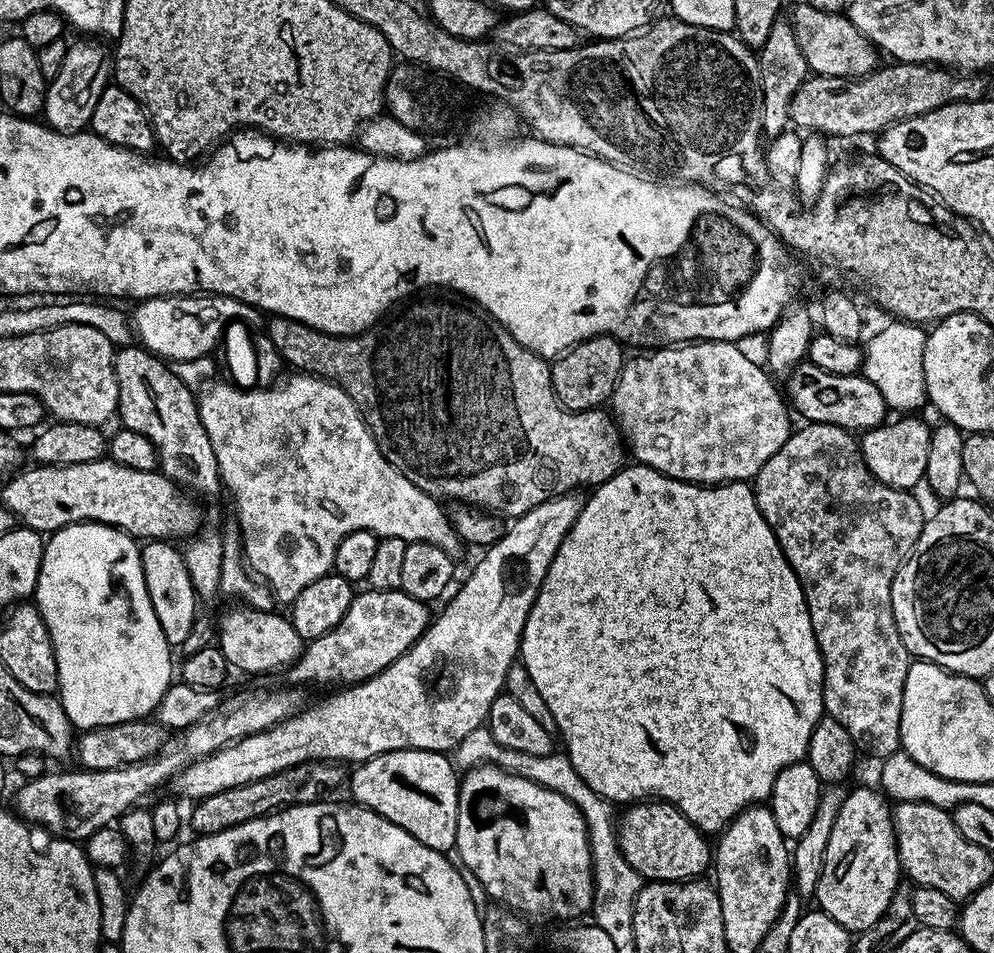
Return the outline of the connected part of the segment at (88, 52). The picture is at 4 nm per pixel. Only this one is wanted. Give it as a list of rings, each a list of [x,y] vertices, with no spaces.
[[[88,38],[81,39],[82,42],[73,41],[66,52],[65,61],[62,62],[62,67],[58,74],[51,77],[47,88],[46,102],[44,103],[44,111],[42,113],[45,123],[58,132],[76,132],[85,129],[92,121],[94,114],[95,103],[98,102],[98,97],[102,94],[102,90],[106,88],[110,82],[112,72],[112,62],[110,54],[104,47],[90,42]]]

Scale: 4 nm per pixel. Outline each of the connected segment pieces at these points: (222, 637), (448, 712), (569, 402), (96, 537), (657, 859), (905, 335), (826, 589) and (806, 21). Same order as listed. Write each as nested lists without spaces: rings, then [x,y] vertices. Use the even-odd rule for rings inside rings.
[[[239,607],[218,620],[218,646],[229,665],[240,672],[276,672],[295,664],[304,651],[305,641],[294,630],[291,619],[283,620],[276,610]]]
[[[573,490],[550,498],[546,502],[542,502],[538,506],[534,506],[526,514],[515,517],[511,521],[512,524],[503,529],[500,539],[492,544],[487,545],[484,557],[476,564],[476,569],[469,574],[464,580],[464,585],[460,589],[457,587],[451,593],[452,601],[441,610],[440,613],[435,613],[434,619],[429,623],[420,637],[414,642],[414,646],[410,646],[410,650],[406,650],[406,654],[394,661],[390,666],[386,666],[386,670],[382,670],[376,676],[372,676],[368,680],[363,680],[360,684],[341,687],[333,694],[329,700],[324,701],[318,705],[317,708],[309,707],[307,710],[301,710],[290,719],[282,721],[280,724],[275,724],[272,728],[262,730],[258,734],[250,734],[246,738],[242,738],[233,744],[227,744],[222,750],[218,750],[214,754],[210,754],[201,760],[195,760],[193,764],[188,764],[184,769],[174,778],[174,785],[176,784],[175,795],[177,797],[185,796],[188,802],[195,802],[201,800],[203,796],[210,794],[218,794],[222,790],[230,790],[234,786],[246,786],[246,782],[258,782],[258,778],[270,778],[270,774],[278,774],[282,770],[290,770],[290,766],[298,766],[305,764],[311,760],[330,760],[333,762],[345,762],[344,760],[352,760],[351,762],[363,762],[374,758],[378,754],[386,754],[394,750],[406,750],[407,748],[417,748],[418,750],[430,750],[431,752],[442,752],[445,754],[451,753],[462,742],[462,738],[466,738],[466,734],[470,734],[470,730],[481,727],[488,719],[488,711],[494,702],[494,698],[498,698],[505,691],[504,683],[506,682],[507,670],[510,669],[513,663],[517,661],[518,653],[520,651],[520,636],[524,633],[526,626],[526,618],[530,614],[530,610],[534,606],[534,598],[538,594],[538,590],[542,586],[542,582],[546,578],[546,574],[550,570],[550,562],[554,558],[554,554],[558,550],[558,546],[566,538],[566,534],[574,526],[574,522],[578,518],[578,514],[582,510],[585,502],[585,497],[579,491]]]
[[[592,336],[551,361],[552,389],[570,412],[590,412],[607,405],[626,363],[625,345],[613,336]]]
[[[71,524],[60,528],[47,537],[44,546],[44,557],[40,563],[40,573],[34,593],[34,603],[39,608],[46,622],[46,630],[50,634],[50,642],[54,646],[54,658],[58,666],[58,699],[70,718],[73,729],[87,730],[101,728],[111,724],[121,724],[131,720],[143,720],[151,717],[160,704],[162,694],[166,694],[169,684],[174,680],[174,664],[172,668],[173,645],[169,644],[162,626],[158,622],[158,614],[154,614],[154,606],[150,602],[150,594],[146,590],[146,578],[142,574],[140,561],[141,545],[120,528],[111,528],[105,524]]]
[[[636,802],[625,807],[623,812],[616,834],[620,852],[645,881],[694,880],[703,877],[707,868],[709,871],[714,860],[709,837],[693,826],[672,804]]]
[[[889,321],[882,330],[878,331],[865,343],[864,361],[861,373],[865,378],[878,387],[885,405],[897,412],[912,412],[916,407],[927,401],[925,390],[925,342],[927,331],[921,326],[909,321]]]
[[[811,422],[797,427],[787,442],[768,459],[766,466],[754,477],[754,491],[756,504],[760,513],[766,518],[766,522],[772,528],[776,541],[780,543],[780,549],[784,557],[790,562],[794,574],[800,579],[800,585],[804,591],[804,597],[808,603],[808,613],[812,629],[816,635],[816,641],[820,647],[820,654],[824,658],[824,710],[829,716],[833,716],[842,726],[846,726],[846,734],[856,743],[857,749],[868,756],[883,758],[901,751],[900,747],[900,719],[902,718],[902,698],[906,686],[906,674],[910,663],[910,653],[898,634],[898,626],[894,622],[894,610],[892,609],[892,579],[896,577],[896,571],[903,566],[904,559],[912,553],[912,547],[918,542],[918,538],[924,529],[926,512],[920,509],[918,501],[912,497],[911,491],[903,488],[892,488],[889,484],[874,479],[866,462],[860,453],[857,437],[849,429],[839,428],[833,424],[814,424]]]
[[[807,2],[800,5],[790,15],[790,23],[798,38],[798,46],[806,58],[809,69],[817,76],[843,76],[855,78],[869,76],[878,67],[878,49],[848,21],[847,15],[840,12],[823,12]]]

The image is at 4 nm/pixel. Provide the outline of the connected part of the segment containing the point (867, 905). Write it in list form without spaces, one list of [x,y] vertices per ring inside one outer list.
[[[856,788],[845,795],[842,810],[838,810],[838,818],[834,818],[822,878],[818,878],[818,890],[814,897],[815,903],[820,903],[817,904],[819,911],[834,918],[834,922],[841,924],[849,934],[859,934],[874,926],[887,910],[897,889],[890,886],[892,882],[870,880],[870,874],[880,872],[880,866],[884,866],[884,860],[892,856],[892,847],[895,846],[890,844],[890,838],[886,838],[888,828],[874,822],[892,818],[893,805],[883,792],[872,788]]]

